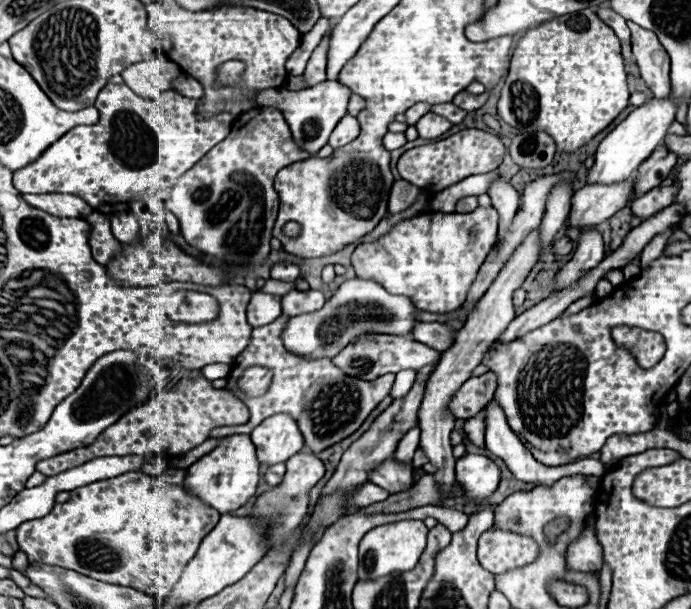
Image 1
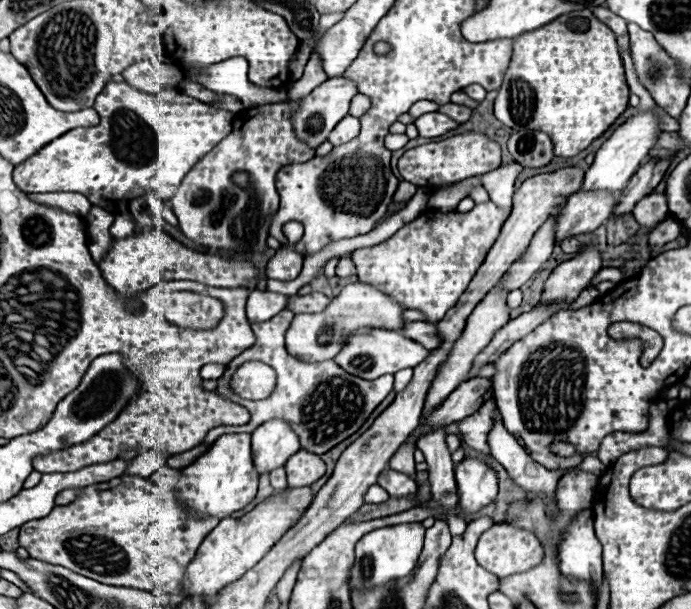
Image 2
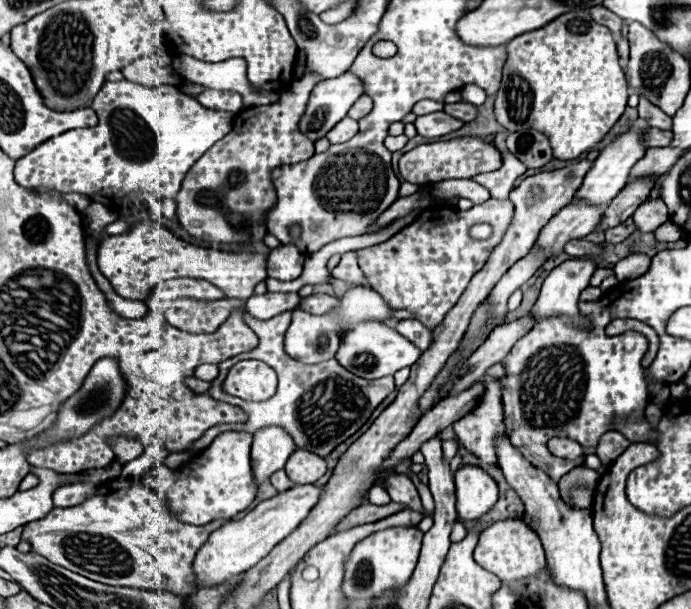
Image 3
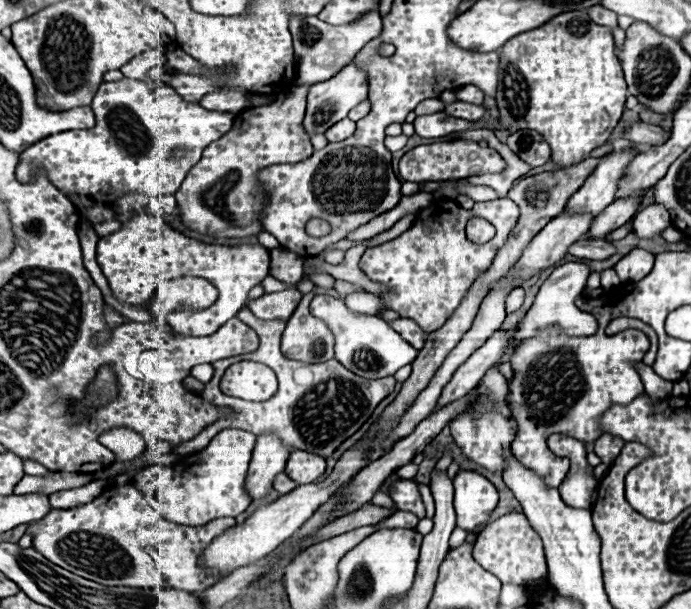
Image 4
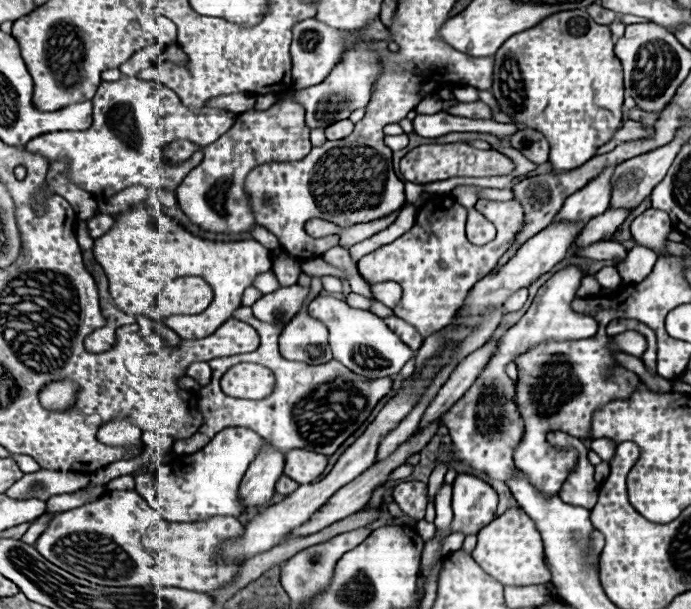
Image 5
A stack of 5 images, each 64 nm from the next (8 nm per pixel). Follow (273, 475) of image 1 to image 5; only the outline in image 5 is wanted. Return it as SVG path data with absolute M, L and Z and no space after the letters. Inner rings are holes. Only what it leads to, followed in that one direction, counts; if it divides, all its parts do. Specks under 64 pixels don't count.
M280 476L280 480L276 482L276 492L282 496L292 494L296 488L298 488L298 484L294 480L288 480L288 476Z

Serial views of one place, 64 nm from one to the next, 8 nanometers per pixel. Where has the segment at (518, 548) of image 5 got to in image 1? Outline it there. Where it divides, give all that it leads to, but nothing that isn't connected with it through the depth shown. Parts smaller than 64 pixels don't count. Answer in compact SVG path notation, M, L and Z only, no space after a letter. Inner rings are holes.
M492 528L478 540L478 560L492 574L504 574L514 568L532 564L540 554L538 544L530 536Z

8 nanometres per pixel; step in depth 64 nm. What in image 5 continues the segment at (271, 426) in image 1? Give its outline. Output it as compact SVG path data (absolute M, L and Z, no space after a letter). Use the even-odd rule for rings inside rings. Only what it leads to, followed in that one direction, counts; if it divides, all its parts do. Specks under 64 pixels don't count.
M270 444L264 446L264 452L250 464L246 476L240 484L240 502L244 508L266 506L274 496L274 486L284 470L284 454L272 448Z

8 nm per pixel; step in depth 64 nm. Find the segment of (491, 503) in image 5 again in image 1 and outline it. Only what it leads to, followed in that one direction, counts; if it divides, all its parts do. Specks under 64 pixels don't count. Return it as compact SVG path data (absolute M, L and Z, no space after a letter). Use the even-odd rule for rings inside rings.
M466 454L456 462L456 482L462 486L464 496L480 504L490 498L500 482L500 468L486 456Z

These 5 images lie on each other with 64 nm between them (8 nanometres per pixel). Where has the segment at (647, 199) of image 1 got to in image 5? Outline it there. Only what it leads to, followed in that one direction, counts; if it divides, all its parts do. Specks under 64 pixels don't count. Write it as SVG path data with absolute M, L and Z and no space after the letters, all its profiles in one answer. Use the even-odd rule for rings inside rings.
M648 208L646 212L634 218L630 226L630 234L636 240L636 244L654 250L658 256L668 256L666 242L670 232L672 224L668 214L654 208Z

